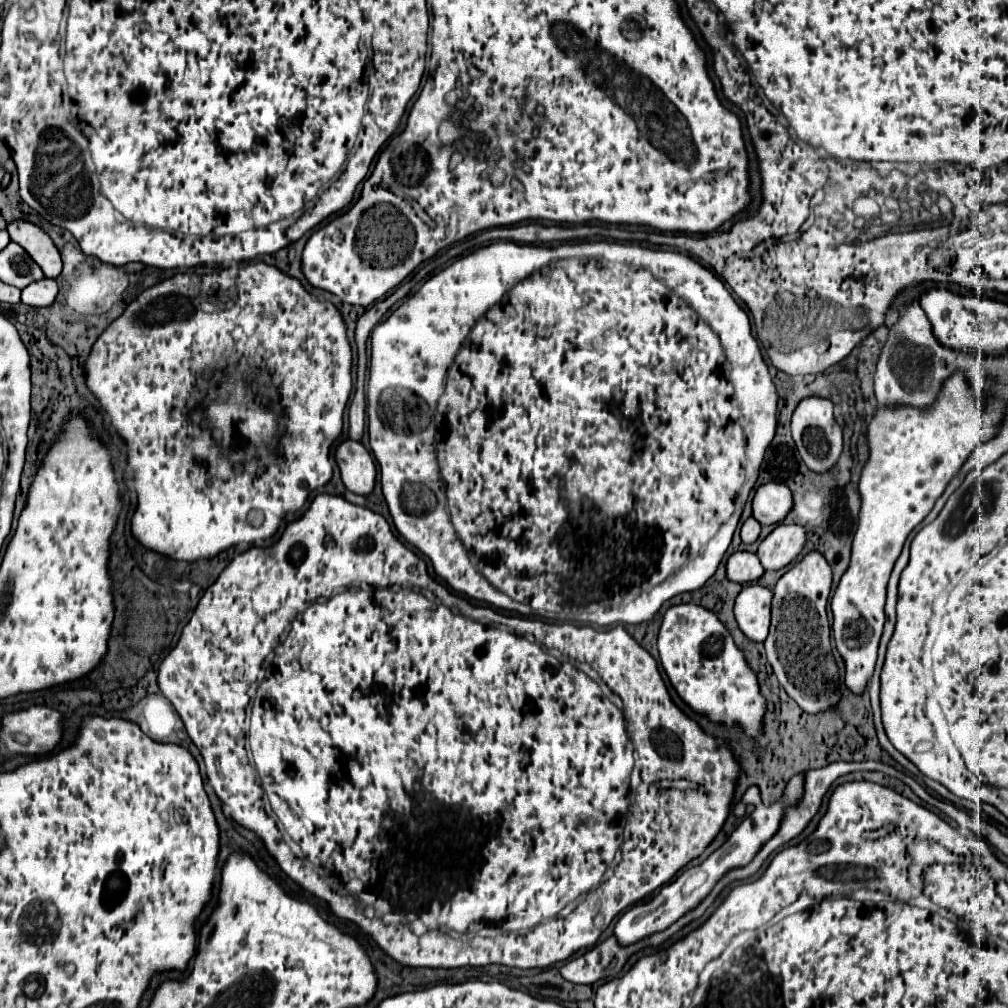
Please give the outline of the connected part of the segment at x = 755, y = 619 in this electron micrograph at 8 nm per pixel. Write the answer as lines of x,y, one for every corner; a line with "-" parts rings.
754,583
740,591
734,605
734,615
738,627
752,641
762,643
768,637
770,629
770,607
772,607
772,591

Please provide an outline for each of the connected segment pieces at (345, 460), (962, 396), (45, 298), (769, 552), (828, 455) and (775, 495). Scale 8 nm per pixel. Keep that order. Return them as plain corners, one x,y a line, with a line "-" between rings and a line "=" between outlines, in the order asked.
342,441
336,447
334,459
346,489
358,495
372,493
376,483
376,465
370,451
360,441
=
952,375
952,379
948,379
940,391
940,397
938,401
934,403
934,407
930,407
928,411
916,411
914,407
910,405
900,405
900,407
894,407
894,409
884,409
880,407
878,413
874,415
874,419
870,421
868,425
868,445
870,445
870,459
866,463
866,467
862,469
862,477
860,477
860,495
862,495
862,511
860,511
860,523
858,523
858,531
854,535
854,543
852,543
852,559
850,559
850,567
848,571
844,573
838,589
834,591
834,597
832,597
832,613
834,613
834,625
832,625
832,631
834,631
834,641
836,641
836,647
840,651
840,655
844,657
846,661
846,685
850,691
854,691
856,695
860,695
868,685
870,685
870,677
872,677
872,671
874,671
874,663
876,663
876,651
878,651
878,641
880,641
880,635
882,635
882,625
884,625
884,599
886,599
886,583
888,583
888,577
892,573
892,567
902,551
902,545
906,541
906,537
910,535
910,531
932,511
936,499
942,495
942,491
946,489
948,481
960,471
962,463
968,459
968,455
972,453
974,447
978,447
984,439
992,439
996,435
996,425
1000,423
1002,419
1002,411
996,411
996,409
1002,409
1002,407
996,407
996,401
994,401
994,407
988,407
988,413
982,413
980,407
978,407
978,399
974,397
974,391
972,387
964,381
964,375
=
42,279
22,289
22,303
30,307
50,307
56,301
56,295
58,283
54,279
=
778,525
758,547
758,559
766,571
778,571
794,563
806,545
806,529
800,525
=
808,397
808,399
802,399
798,403
794,417
792,417
792,437
796,441
800,457
806,463
806,467
810,471
816,471
816,473
830,471
838,463
840,453
842,453
842,445
844,445
842,429
834,419
832,409
834,409
834,405
830,399
=
764,483
756,489
752,499
752,515
762,525
778,525
782,523
794,507
792,491
784,483

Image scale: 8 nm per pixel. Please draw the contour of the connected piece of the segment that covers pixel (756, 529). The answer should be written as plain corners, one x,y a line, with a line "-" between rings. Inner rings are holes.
750,517
750,519
744,521
742,531
740,531
740,537
742,537
742,541
746,545
750,545
750,543
754,543
760,537
760,531
762,531
762,525
754,517

